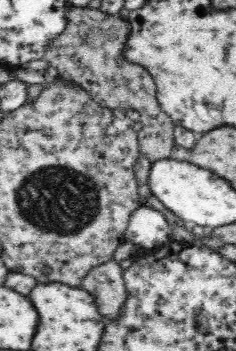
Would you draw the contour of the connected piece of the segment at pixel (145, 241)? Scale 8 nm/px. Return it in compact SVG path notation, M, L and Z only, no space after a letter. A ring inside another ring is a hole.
M143 202L131 215L126 239L138 247L154 249L170 241L171 228L163 211L147 207Z

